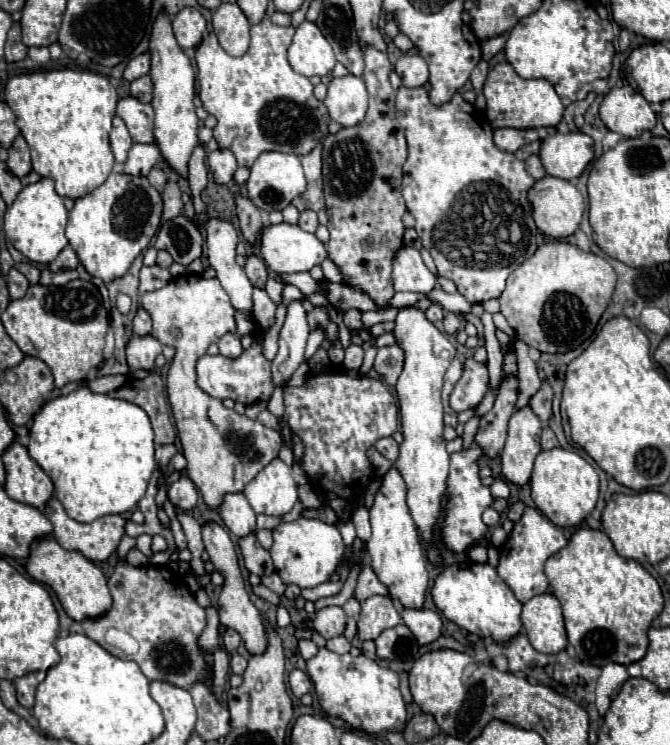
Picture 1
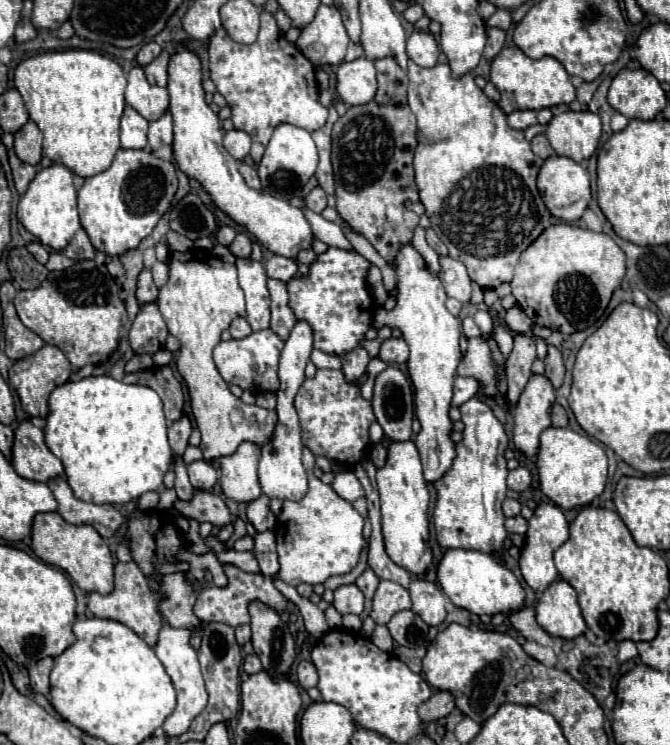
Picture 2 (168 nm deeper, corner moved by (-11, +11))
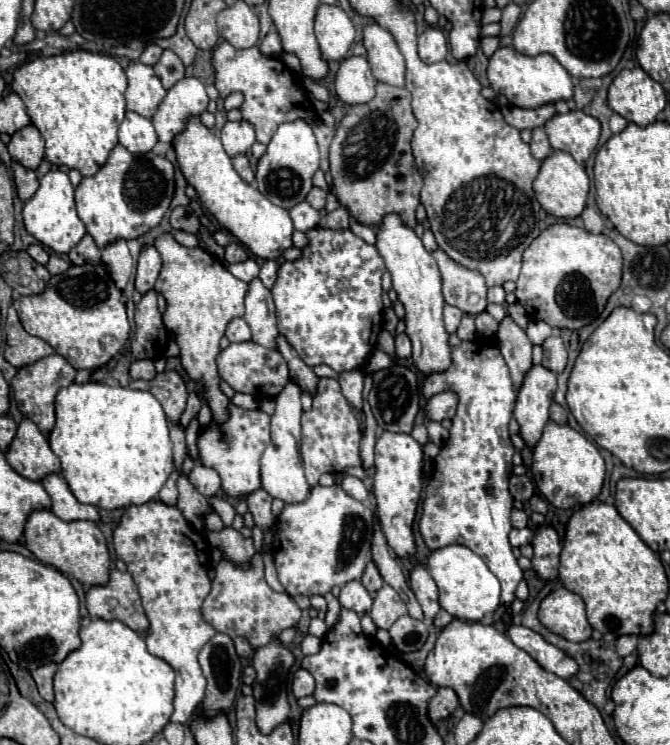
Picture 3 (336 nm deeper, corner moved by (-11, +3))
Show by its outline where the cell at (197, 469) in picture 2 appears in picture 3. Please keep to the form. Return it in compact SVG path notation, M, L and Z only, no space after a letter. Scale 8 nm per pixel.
M195 465L193 471L189 473L189 481L195 485L195 489L199 493L203 493L205 497L213 497L219 489L221 489L221 479L219 473L215 473L215 469L209 469L205 465Z

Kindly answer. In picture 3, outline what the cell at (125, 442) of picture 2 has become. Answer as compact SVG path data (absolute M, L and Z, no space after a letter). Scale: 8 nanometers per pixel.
M71 383L57 393L55 413L57 423L49 435L49 445L53 453L61 459L63 479L81 503L95 505L97 509L143 505L157 497L171 471L175 469L167 417L161 403L147 391L133 391L121 385L111 387L105 383Z

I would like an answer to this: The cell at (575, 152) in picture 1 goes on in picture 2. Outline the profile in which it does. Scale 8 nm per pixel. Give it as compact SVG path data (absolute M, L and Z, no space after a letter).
M565 111L547 123L545 135L557 155L585 163L597 151L601 119L591 111Z

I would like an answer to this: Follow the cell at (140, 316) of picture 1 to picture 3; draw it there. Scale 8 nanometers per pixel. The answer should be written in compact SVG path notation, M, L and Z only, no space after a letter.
M143 245L139 255L139 265L135 273L135 289L143 295L149 289L153 289L157 277L161 271L161 255L153 245Z

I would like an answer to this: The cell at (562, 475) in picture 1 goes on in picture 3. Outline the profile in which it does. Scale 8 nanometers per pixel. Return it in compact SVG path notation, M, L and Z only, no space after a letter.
M549 421L543 429L543 437L533 449L531 473L537 489L549 503L561 509L571 509L575 505L587 505L599 495L605 479L605 463L595 443L591 443L585 435L569 425Z

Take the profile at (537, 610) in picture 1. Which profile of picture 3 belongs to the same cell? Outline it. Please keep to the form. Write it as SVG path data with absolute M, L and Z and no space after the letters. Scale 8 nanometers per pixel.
M565 587L553 589L541 601L539 619L549 631L569 641L585 641L593 633L593 627L585 617L583 599Z

